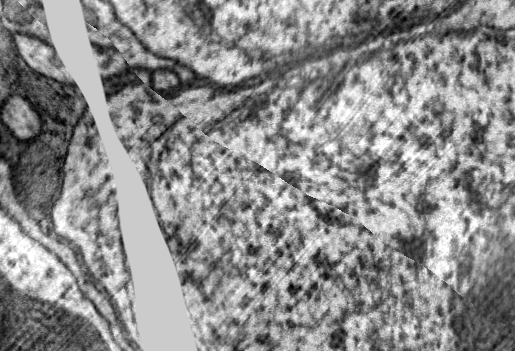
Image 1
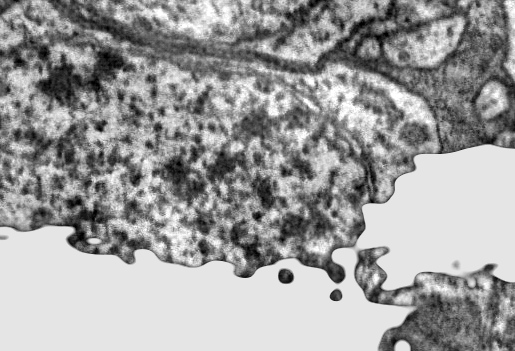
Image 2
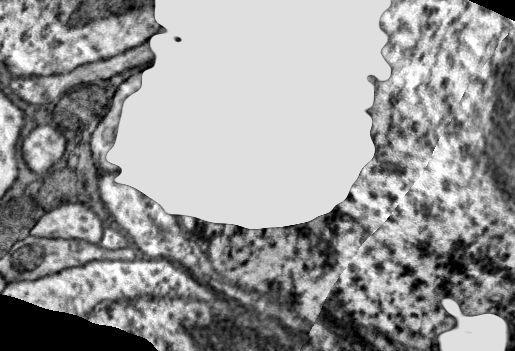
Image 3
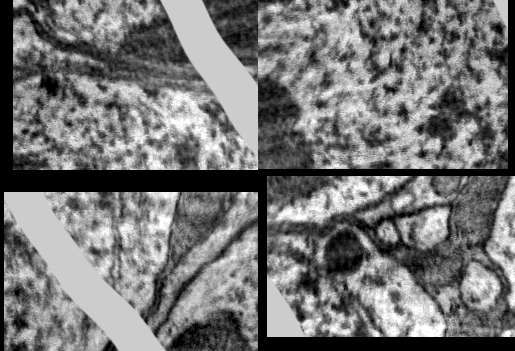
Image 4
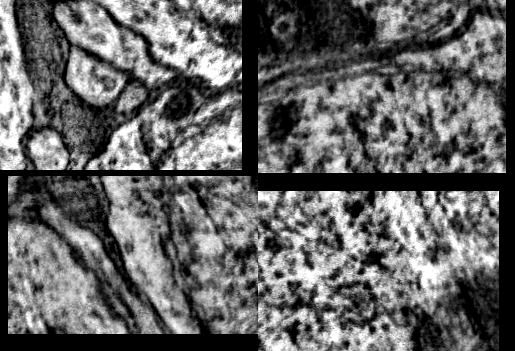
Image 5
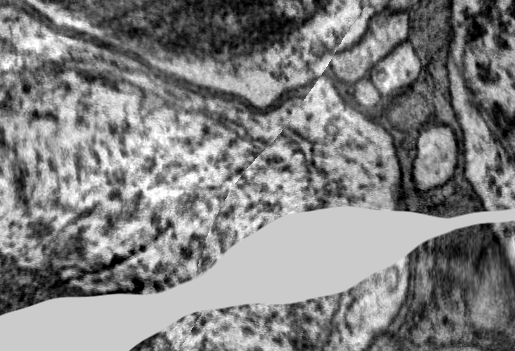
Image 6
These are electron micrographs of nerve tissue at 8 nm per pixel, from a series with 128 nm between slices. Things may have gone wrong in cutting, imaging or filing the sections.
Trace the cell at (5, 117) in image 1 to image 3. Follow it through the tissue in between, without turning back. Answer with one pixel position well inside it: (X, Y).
(44, 145)

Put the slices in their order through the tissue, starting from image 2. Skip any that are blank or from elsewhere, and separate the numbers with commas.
2, 1, 3, 4, 5, 6

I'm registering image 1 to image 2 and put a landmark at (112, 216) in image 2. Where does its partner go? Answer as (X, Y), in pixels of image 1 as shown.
(435, 204)

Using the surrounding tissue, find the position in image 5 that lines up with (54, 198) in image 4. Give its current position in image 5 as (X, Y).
(219, 185)

